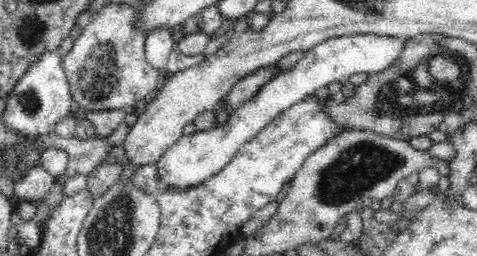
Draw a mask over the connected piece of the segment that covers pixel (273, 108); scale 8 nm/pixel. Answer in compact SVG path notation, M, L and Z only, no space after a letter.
M365 34L335 37L314 46L291 70L279 72L257 92L257 96L253 96L251 100L241 104L233 114L229 114L224 125L205 131L196 130L192 135L181 136L156 162L161 185L175 190L187 190L203 184L205 180L223 170L244 143L257 136L266 124L284 110L291 108L301 99L311 97L330 82L345 82L351 74L365 72L370 75L389 68L400 57L405 43L405 38Z

